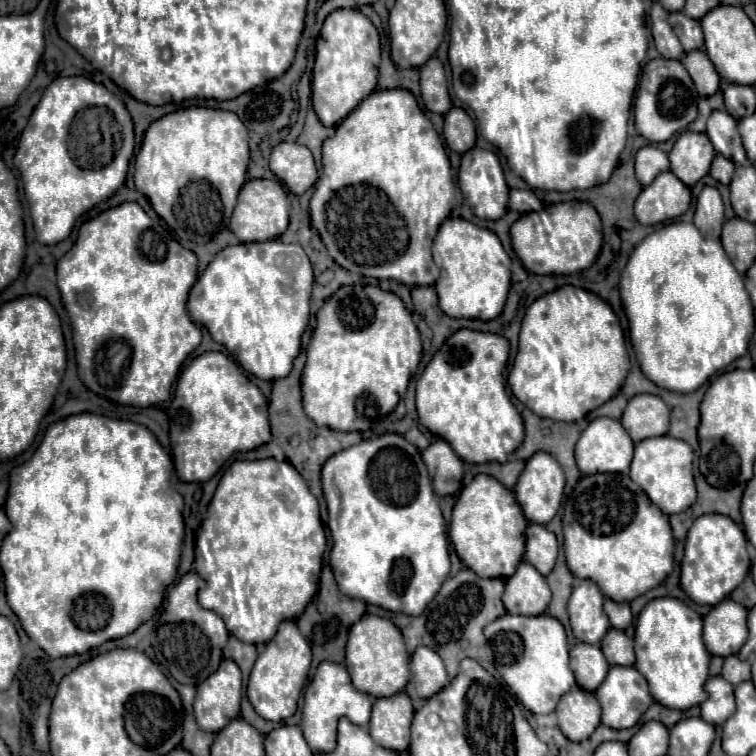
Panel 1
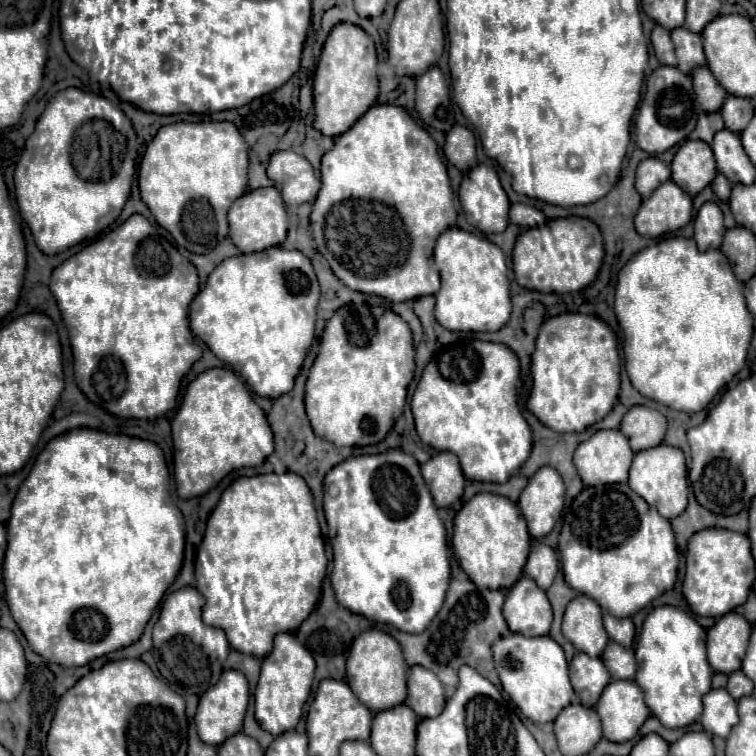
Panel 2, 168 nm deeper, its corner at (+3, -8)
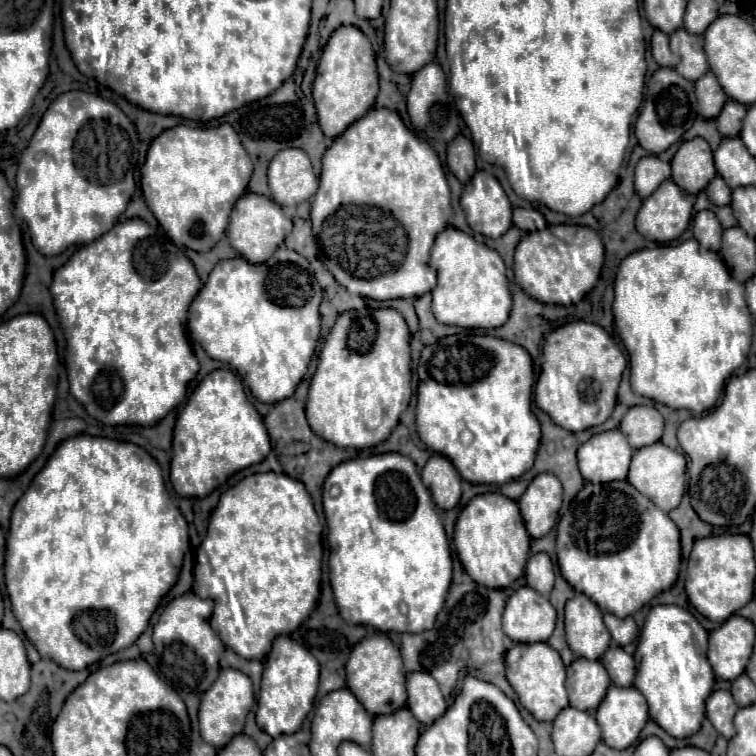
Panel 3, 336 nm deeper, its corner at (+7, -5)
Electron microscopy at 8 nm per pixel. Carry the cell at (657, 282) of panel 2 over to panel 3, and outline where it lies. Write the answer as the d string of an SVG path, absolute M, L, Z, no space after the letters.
M688 239L678 245L660 245L654 249L642 249L642 251L630 253L620 263L620 269L614 279L614 317L616 317L614 319L615 333L629 353L632 391L638 395L644 395L648 399L654 399L658 403L664 403L672 409L688 409L694 413L702 413L702 411L708 411L710 407L714 407L714 403L718 401L718 395L724 389L726 379L746 361L748 351L750 351L750 343L752 343L752 315L750 315L748 305L744 301L744 285L734 281L734 277L730 277L730 271L726 269L726 263L722 261L720 253L702 251L698 241L694 241L694 239Z

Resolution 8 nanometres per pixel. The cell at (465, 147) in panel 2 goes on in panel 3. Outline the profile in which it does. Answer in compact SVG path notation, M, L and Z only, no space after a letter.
M458 135L450 145L448 145L448 169L456 175L456 179L460 183L466 185L466 181L470 181L470 177L476 171L476 161L474 161L474 147L470 143L470 139L466 139L464 135Z

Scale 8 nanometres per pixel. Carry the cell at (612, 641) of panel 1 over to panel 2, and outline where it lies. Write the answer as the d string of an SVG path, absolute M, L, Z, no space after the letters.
M608 642L600 658L606 664L612 680L634 680L636 660L632 648L622 648L616 642Z

